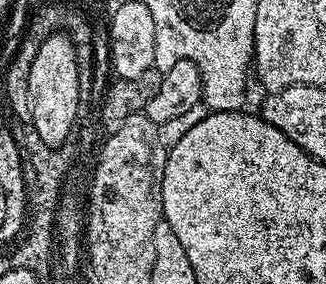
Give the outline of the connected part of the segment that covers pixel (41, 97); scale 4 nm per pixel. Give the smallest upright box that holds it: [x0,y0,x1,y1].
[29,32,80,148]

